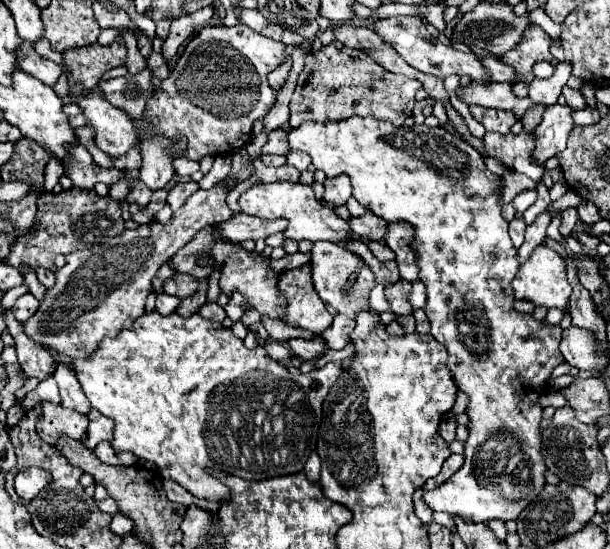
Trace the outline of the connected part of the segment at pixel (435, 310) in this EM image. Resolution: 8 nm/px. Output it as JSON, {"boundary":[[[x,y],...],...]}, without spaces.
{"boundary":[[[349,118],[345,122],[327,122],[327,124],[319,124],[319,122],[303,122],[303,126],[299,128],[291,128],[289,130],[289,146],[293,150],[303,150],[311,156],[313,166],[317,170],[323,170],[327,174],[327,178],[337,178],[341,174],[351,178],[353,184],[353,196],[357,198],[357,202],[361,206],[365,206],[369,212],[385,218],[387,222],[407,222],[413,226],[415,236],[411,242],[411,248],[417,256],[417,266],[419,266],[419,280],[425,284],[427,288],[427,306],[425,306],[425,314],[431,322],[431,336],[441,342],[447,352],[449,352],[449,360],[447,360],[447,368],[453,374],[453,380],[459,388],[459,392],[469,396],[469,404],[465,414],[469,416],[469,436],[465,440],[465,462],[463,466],[447,480],[443,482],[439,488],[433,488],[429,492],[423,494],[423,500],[427,502],[427,506],[435,512],[447,512],[451,516],[463,516],[463,518],[473,518],[475,522],[491,522],[491,520],[515,520],[517,514],[521,510],[525,510],[525,506],[529,506],[529,502],[533,502],[533,498],[537,498],[537,494],[543,490],[545,486],[545,472],[547,466],[543,462],[543,454],[541,454],[541,414],[543,414],[543,406],[539,404],[539,398],[547,392],[547,380],[553,372],[553,368],[557,368],[559,364],[563,364],[565,360],[561,358],[559,352],[559,342],[561,342],[561,326],[551,326],[545,322],[539,322],[533,318],[533,314],[521,314],[513,308],[515,296],[511,290],[511,280],[515,278],[517,270],[519,270],[519,262],[517,262],[517,250],[507,234],[507,220],[501,220],[501,180],[499,176],[495,176],[493,172],[487,170],[483,158],[479,156],[479,152],[469,146],[467,142],[461,142],[459,136],[449,134],[445,128],[437,126],[437,128],[429,128],[429,126],[411,126],[411,128],[397,128],[387,120],[375,120],[375,118]]]}

